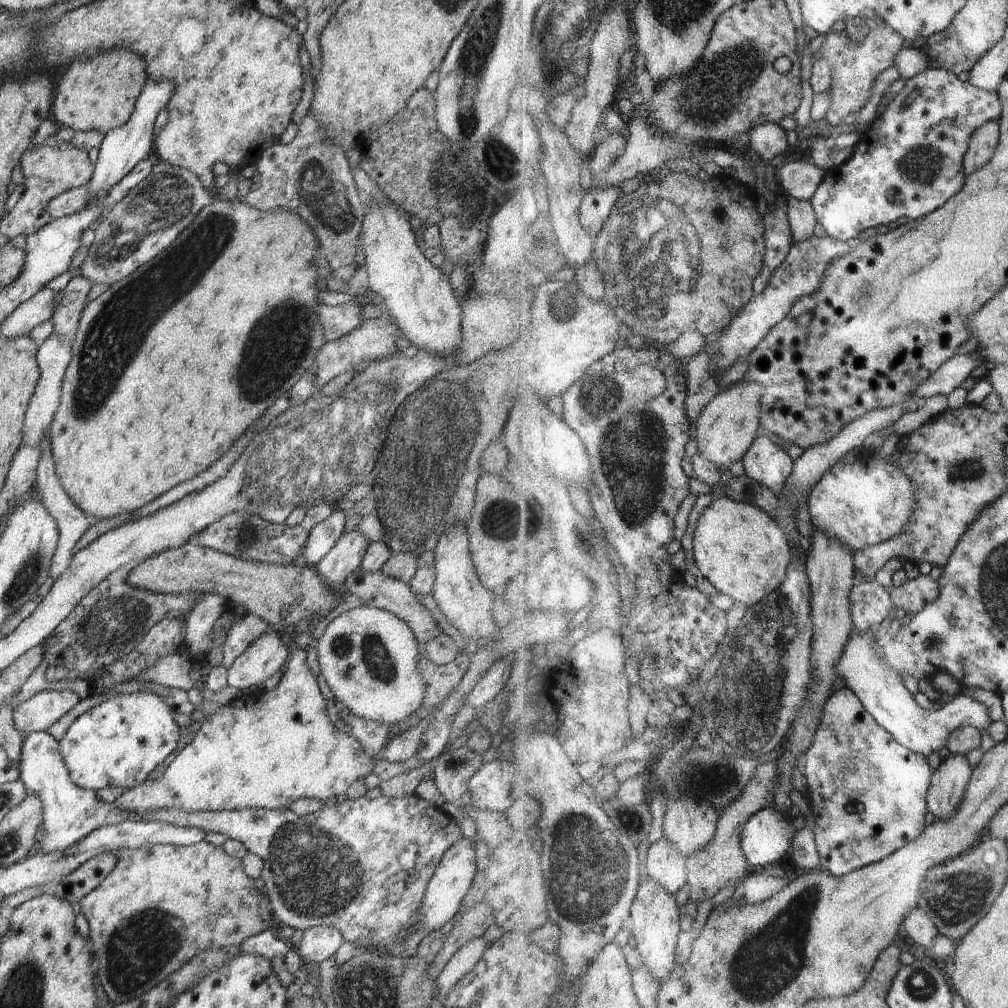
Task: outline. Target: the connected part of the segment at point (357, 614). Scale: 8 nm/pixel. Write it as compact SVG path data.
M366 605L352 608L336 616L317 640L316 652L320 670L336 700L354 716L374 720L378 724L398 724L412 716L426 692L422 674L418 672L418 644L410 627L394 613Z

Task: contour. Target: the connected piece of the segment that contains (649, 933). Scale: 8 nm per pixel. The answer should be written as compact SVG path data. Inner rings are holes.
M646 875L646 882L642 883L639 896L632 907L632 921L630 927L637 941L637 949L644 958L644 964L660 983L666 982L672 972L679 966L677 958L679 940L683 931L683 907L676 904L675 894L670 894L662 884Z

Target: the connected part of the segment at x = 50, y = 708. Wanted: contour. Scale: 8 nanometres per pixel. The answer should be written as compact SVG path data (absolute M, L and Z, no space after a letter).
M64 690L42 691L30 700L24 700L13 710L12 718L18 732L47 731L64 714L70 712L80 697L75 692Z

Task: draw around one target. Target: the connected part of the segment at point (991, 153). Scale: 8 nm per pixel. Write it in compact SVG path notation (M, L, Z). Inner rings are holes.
M992 120L988 124L984 124L980 130L976 130L976 133L972 136L970 150L968 150L965 158L967 176L982 170L984 166L992 162L1001 139L1002 129L998 120Z

